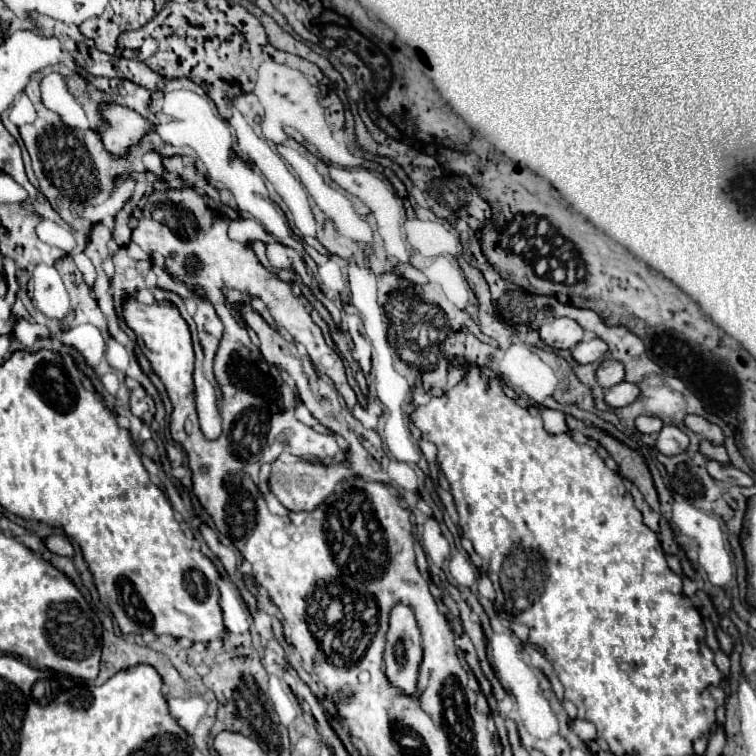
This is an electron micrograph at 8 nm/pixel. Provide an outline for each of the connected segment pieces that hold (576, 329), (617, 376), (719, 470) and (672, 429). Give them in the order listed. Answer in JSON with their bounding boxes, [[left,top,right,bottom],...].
[[539,317,583,349],[597,359,625,387],[707,461,753,487],[657,425,689,455]]

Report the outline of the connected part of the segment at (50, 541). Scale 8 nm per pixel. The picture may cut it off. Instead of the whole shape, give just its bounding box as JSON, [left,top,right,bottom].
[45,535,75,559]

